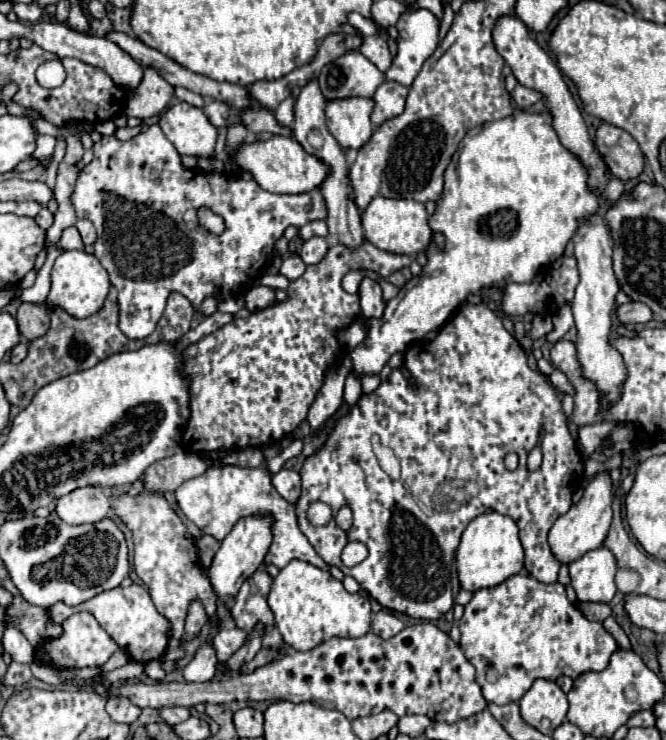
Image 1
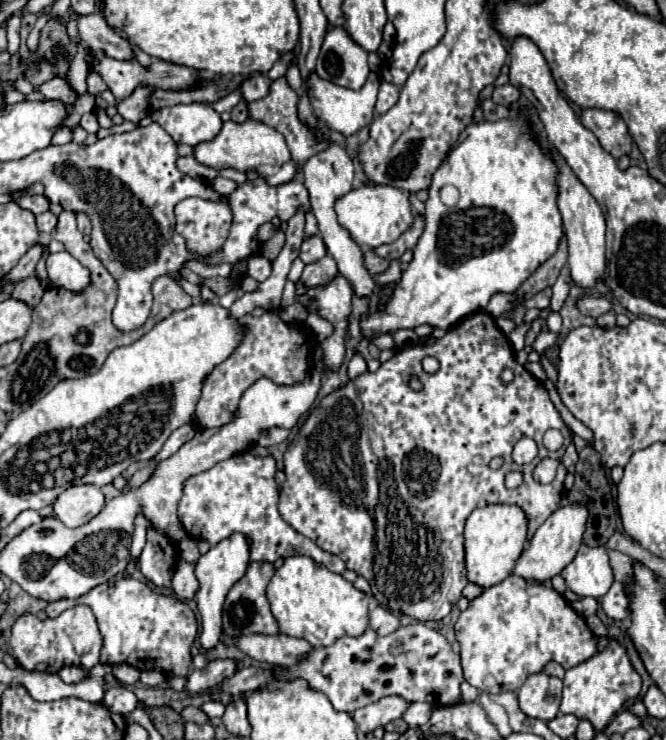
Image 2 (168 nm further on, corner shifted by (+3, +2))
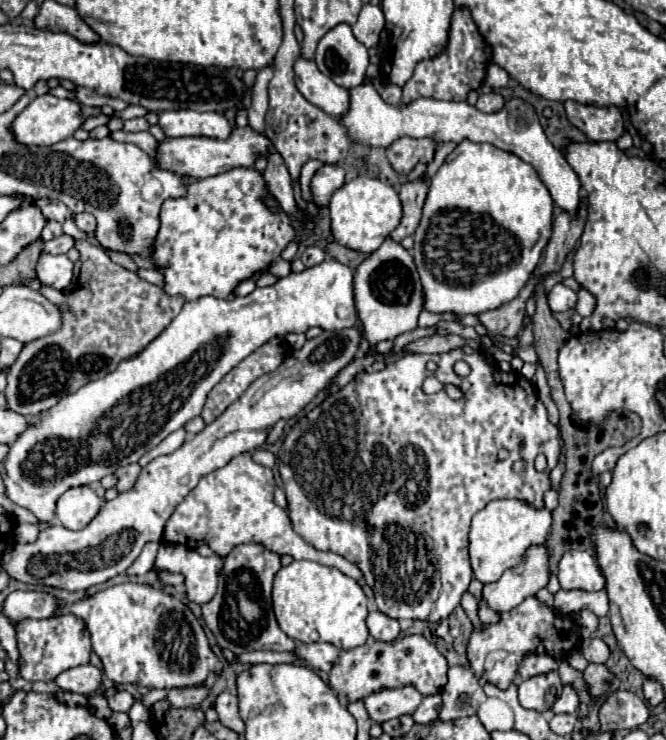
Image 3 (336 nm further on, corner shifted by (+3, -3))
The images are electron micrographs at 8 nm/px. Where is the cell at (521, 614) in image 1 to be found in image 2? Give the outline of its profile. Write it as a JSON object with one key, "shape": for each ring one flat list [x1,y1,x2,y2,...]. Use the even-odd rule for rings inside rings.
{"shape":[[510,575,500,585,484,589,476,599,470,601,468,609,460,613,456,625,456,639,462,647,464,679,484,693,518,691,530,673,540,673,546,663,556,661,564,669,576,667,598,653,598,637,588,629,586,621,568,605,568,601,552,587,544,583,528,583,522,577]]}

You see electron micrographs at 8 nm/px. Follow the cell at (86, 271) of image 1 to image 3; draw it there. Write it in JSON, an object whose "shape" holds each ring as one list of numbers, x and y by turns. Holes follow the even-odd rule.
{"shape":[[40,254,38,264,36,264,36,278,52,286,54,290,66,290,72,284,72,268,74,264,64,256,54,256,54,254]]}

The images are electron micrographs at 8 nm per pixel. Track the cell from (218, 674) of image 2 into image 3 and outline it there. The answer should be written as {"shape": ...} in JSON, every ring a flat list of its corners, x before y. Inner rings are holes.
{"shape":[[206,686,172,688,172,690,168,690,166,700,170,702,172,708,188,708,188,706,200,706,206,696,208,696,208,688]]}

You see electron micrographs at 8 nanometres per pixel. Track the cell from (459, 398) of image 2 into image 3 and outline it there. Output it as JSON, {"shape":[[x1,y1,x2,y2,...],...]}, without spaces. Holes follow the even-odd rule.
{"shape":[[456,348,456,350,450,350,446,354,404,354,404,356,398,356,392,362,388,362,386,368,380,370,380,372,360,372,360,374,356,374,356,378,348,386,344,386,336,394,330,394,322,404,318,404,314,410,310,410,304,418,300,418,290,428,290,432,284,436,284,442,282,442,284,456,280,456,278,470,280,470,280,478,284,482,284,492,286,492,286,498,288,498,288,504,290,504,288,516,292,520,294,530,304,538,306,544,314,546,316,550,336,552,336,554,344,556,346,560,354,562,362,570,362,574,366,578,366,584,374,590,374,598,376,598,376,604,378,604,380,612,384,612,386,616,396,618,396,620,400,620,400,618,442,620,460,604,460,596,462,596,462,592,468,590,468,584,472,580,472,568,470,568,470,560,468,560,468,530,470,530,472,516,478,510,482,510,490,500,498,500,498,498,520,498,520,500,526,500,528,504,532,504,534,508,544,508,542,494,550,488,548,474,558,464,560,448,562,448,560,432,548,420,544,404,536,396,534,386,524,376,514,374,514,372,496,370,494,364,488,360,488,356,484,352,466,354,462,348],[428,360,434,360,438,364,438,370,434,372,434,376,442,384,456,384,464,392,462,400,450,400,444,390,436,392,432,396,422,392,422,382,424,382,426,376,430,376,430,372,426,368],[456,360,466,360,472,366,472,372,466,378,458,376,452,370],[500,448,508,450,506,460,498,460],[538,454,544,454,548,458,548,468,544,472,536,472,536,468,534,468,534,458],[520,458,524,458,526,464,528,464,528,470,524,474,516,474,512,470,512,464],[440,594,448,594,448,612,446,614,438,612,440,610,440,606,438,606]]}

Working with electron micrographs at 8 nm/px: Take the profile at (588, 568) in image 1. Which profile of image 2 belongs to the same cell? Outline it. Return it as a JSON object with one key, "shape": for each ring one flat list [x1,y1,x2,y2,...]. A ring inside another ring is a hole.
{"shape":[[582,545,574,561,562,571,562,577,570,591,578,597,600,599,608,593,614,577,608,563,608,551,604,547]]}

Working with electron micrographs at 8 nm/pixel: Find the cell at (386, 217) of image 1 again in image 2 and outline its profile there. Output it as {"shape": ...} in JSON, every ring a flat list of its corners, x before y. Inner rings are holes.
{"shape":[[362,185,360,189,352,189,348,195,336,201,336,213,342,227,346,227,352,235,352,239,360,247,380,247,384,243,396,241,402,233,406,233,412,227,414,211,408,195,400,189,388,187,388,185]]}

